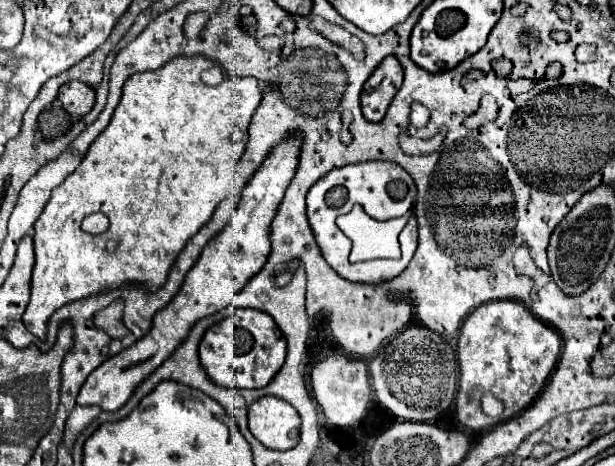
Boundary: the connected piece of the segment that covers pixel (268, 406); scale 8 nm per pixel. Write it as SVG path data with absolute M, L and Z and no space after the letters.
M262 396L250 404L248 424L254 438L270 450L290 450L300 440L300 416L284 400Z

